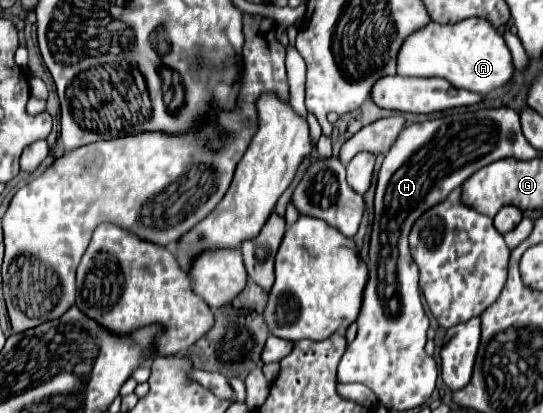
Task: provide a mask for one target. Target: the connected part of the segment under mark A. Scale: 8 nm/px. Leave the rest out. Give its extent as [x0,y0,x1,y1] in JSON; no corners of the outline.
[397,19,513,95]

